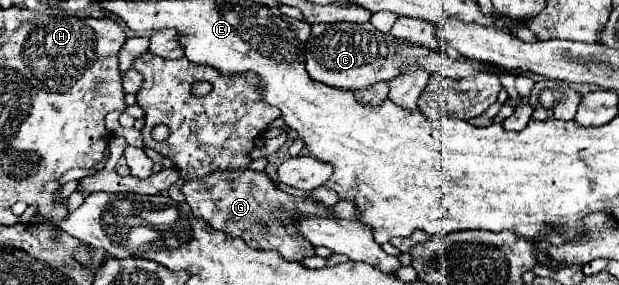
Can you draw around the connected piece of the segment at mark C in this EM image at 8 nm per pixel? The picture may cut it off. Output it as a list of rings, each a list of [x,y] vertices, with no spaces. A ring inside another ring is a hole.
[[[337,22],[337,24],[313,24],[311,36],[305,44],[305,58],[307,58],[307,72],[313,80],[323,82],[333,88],[345,90],[359,90],[373,82],[373,76],[389,76],[389,80],[397,78],[399,74],[407,72],[409,68],[421,68],[427,72],[439,72],[443,76],[463,78],[469,72],[483,70],[483,66],[475,60],[451,60],[439,52],[429,52],[427,48],[413,46],[407,42],[399,42],[389,34],[379,32],[369,22],[365,24],[351,24],[351,22]]]

